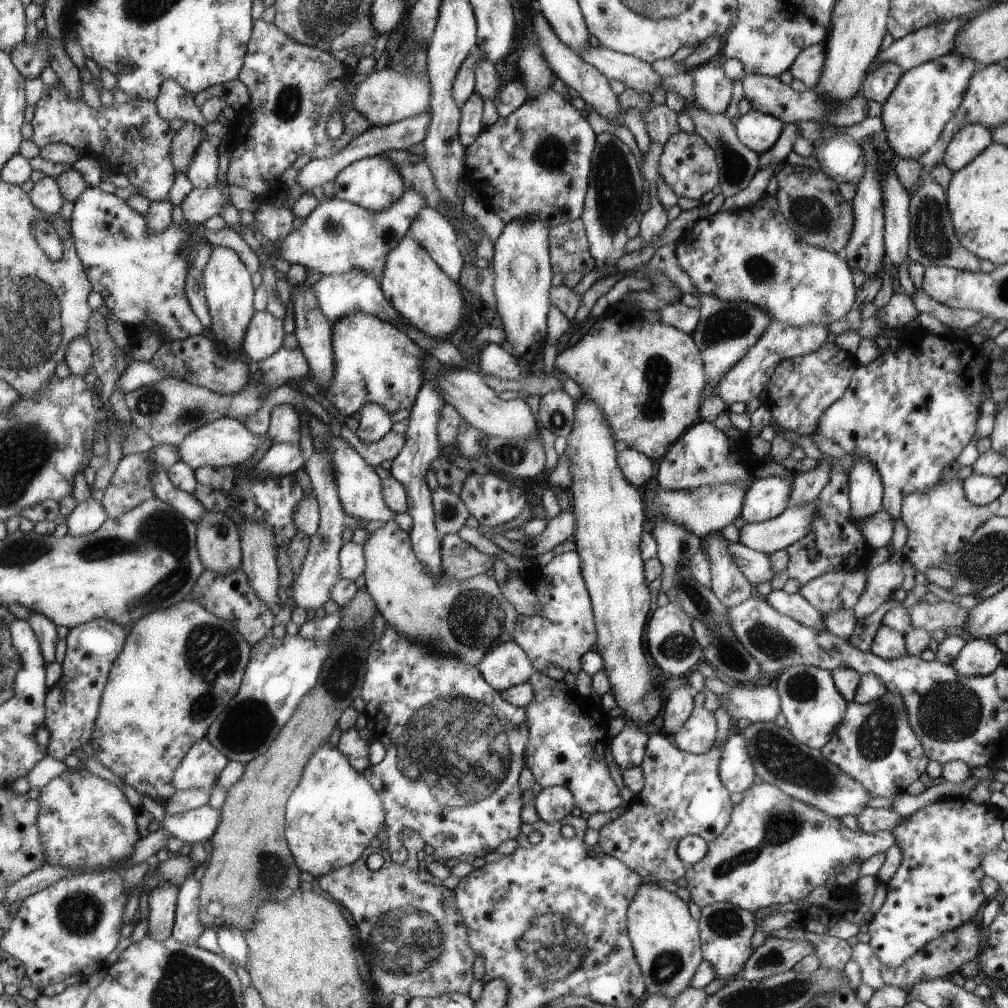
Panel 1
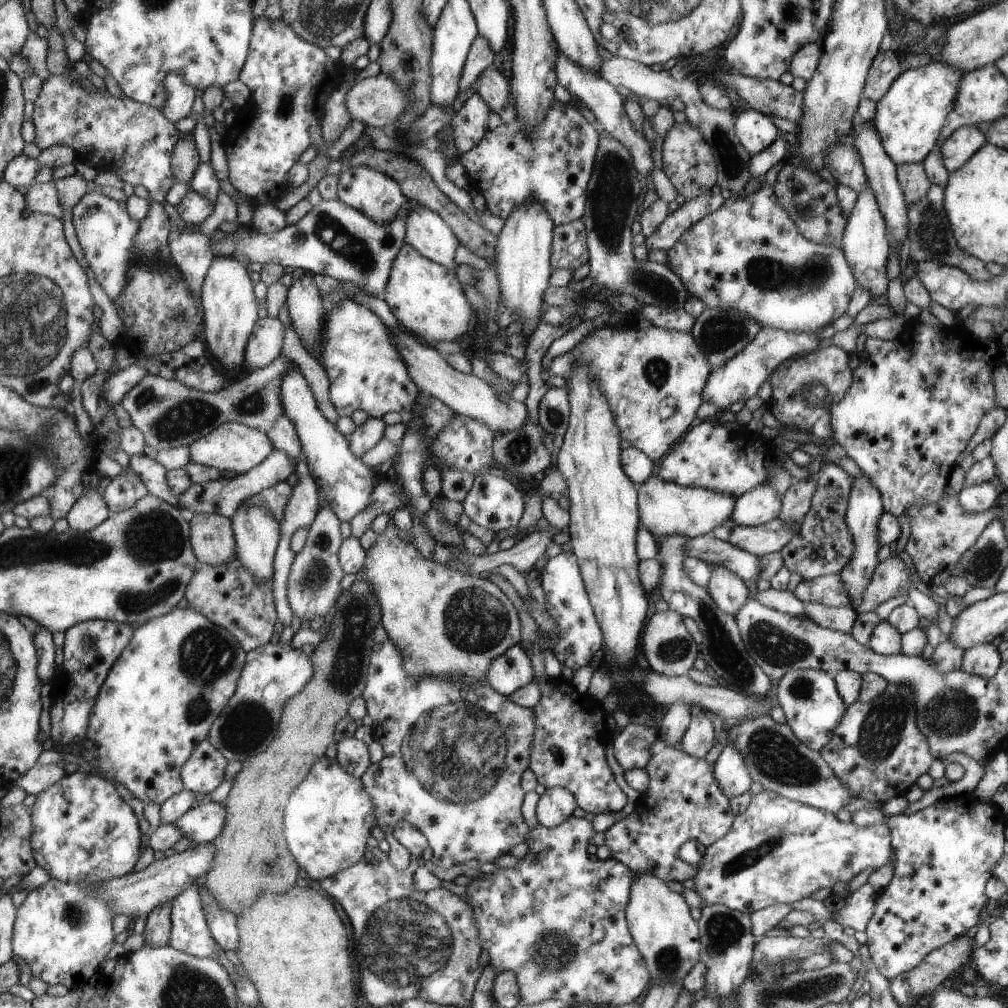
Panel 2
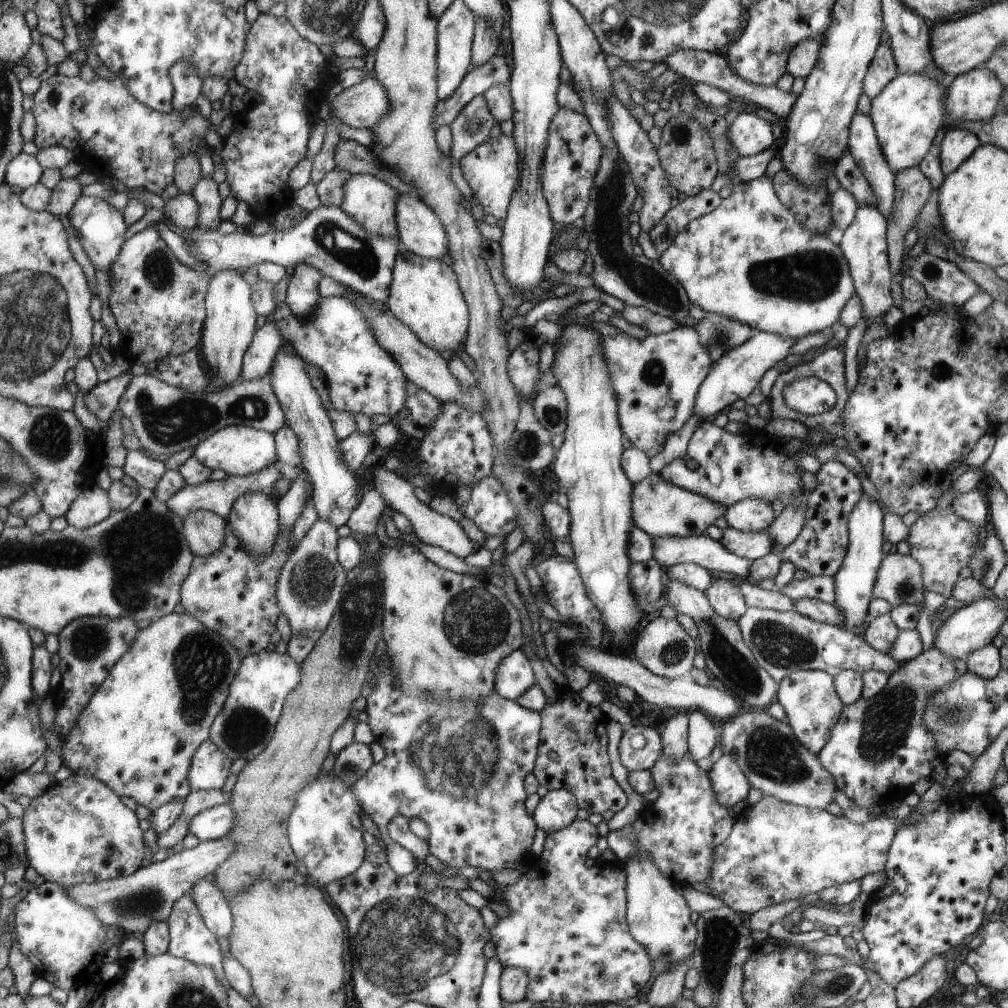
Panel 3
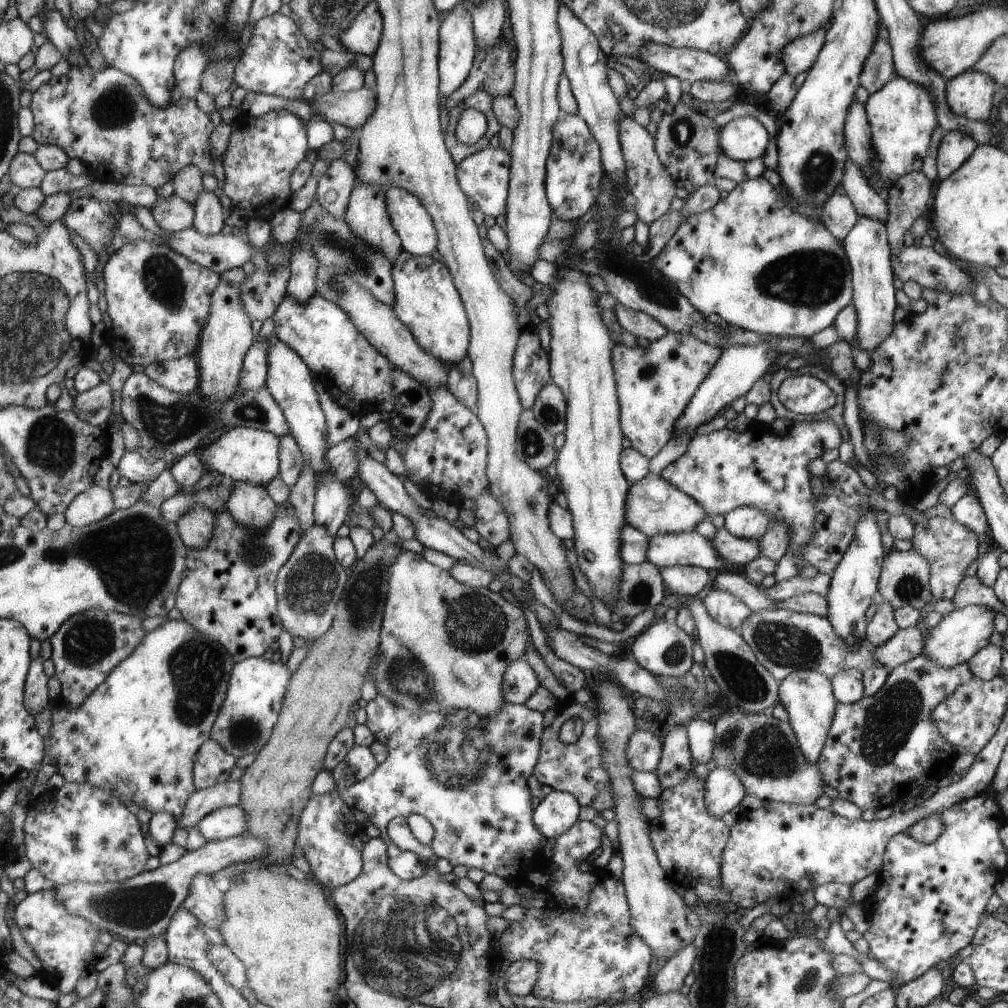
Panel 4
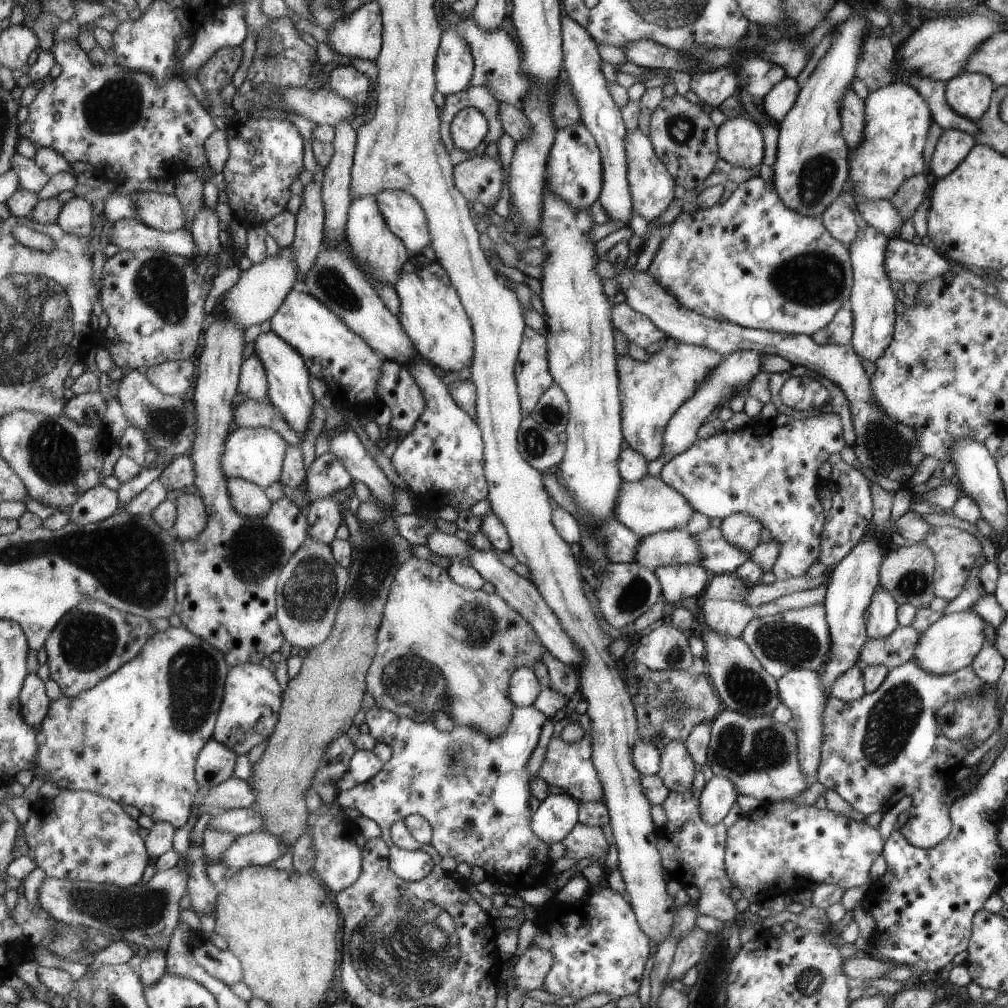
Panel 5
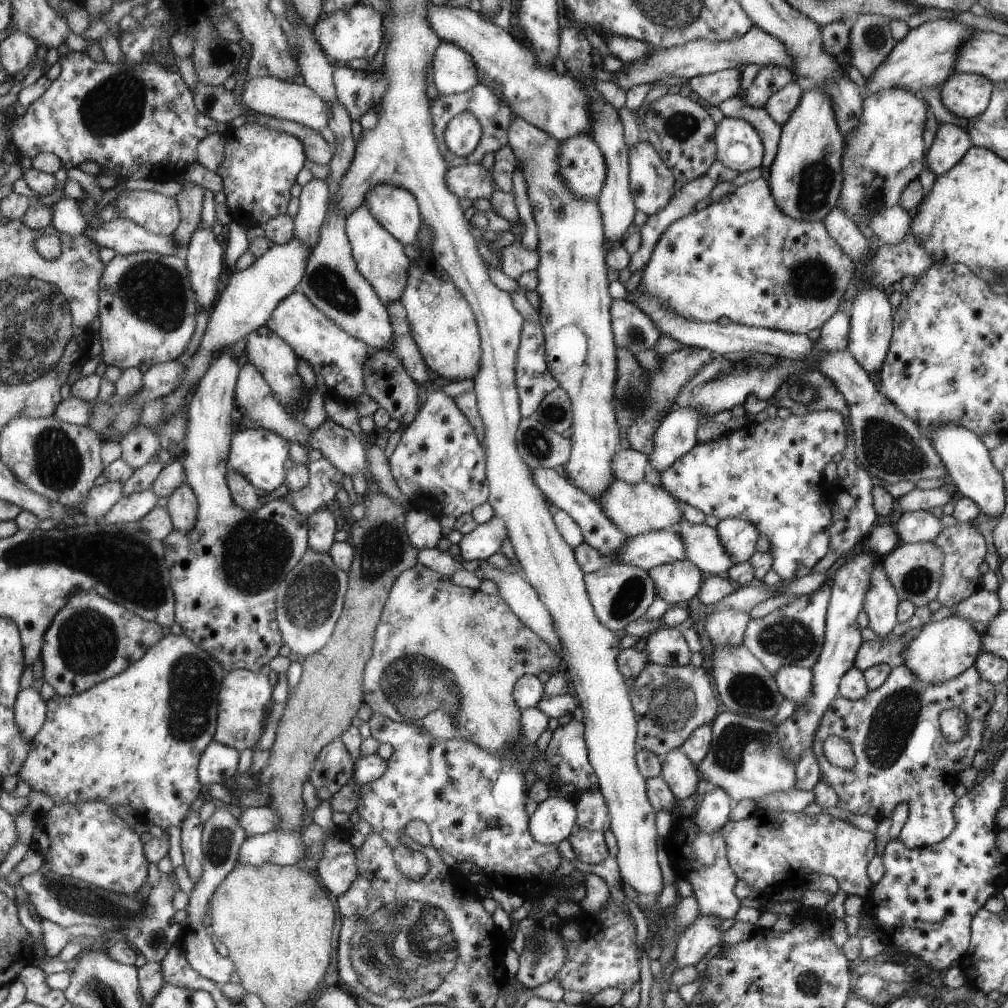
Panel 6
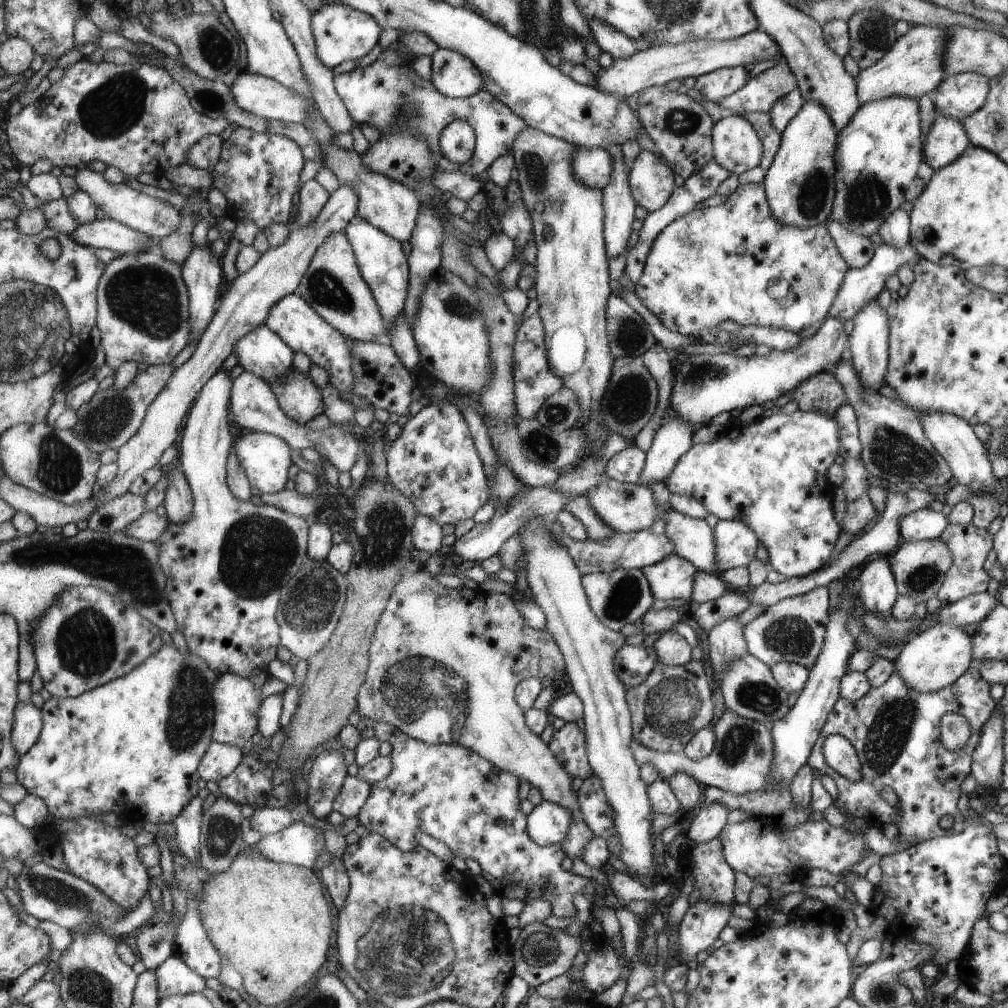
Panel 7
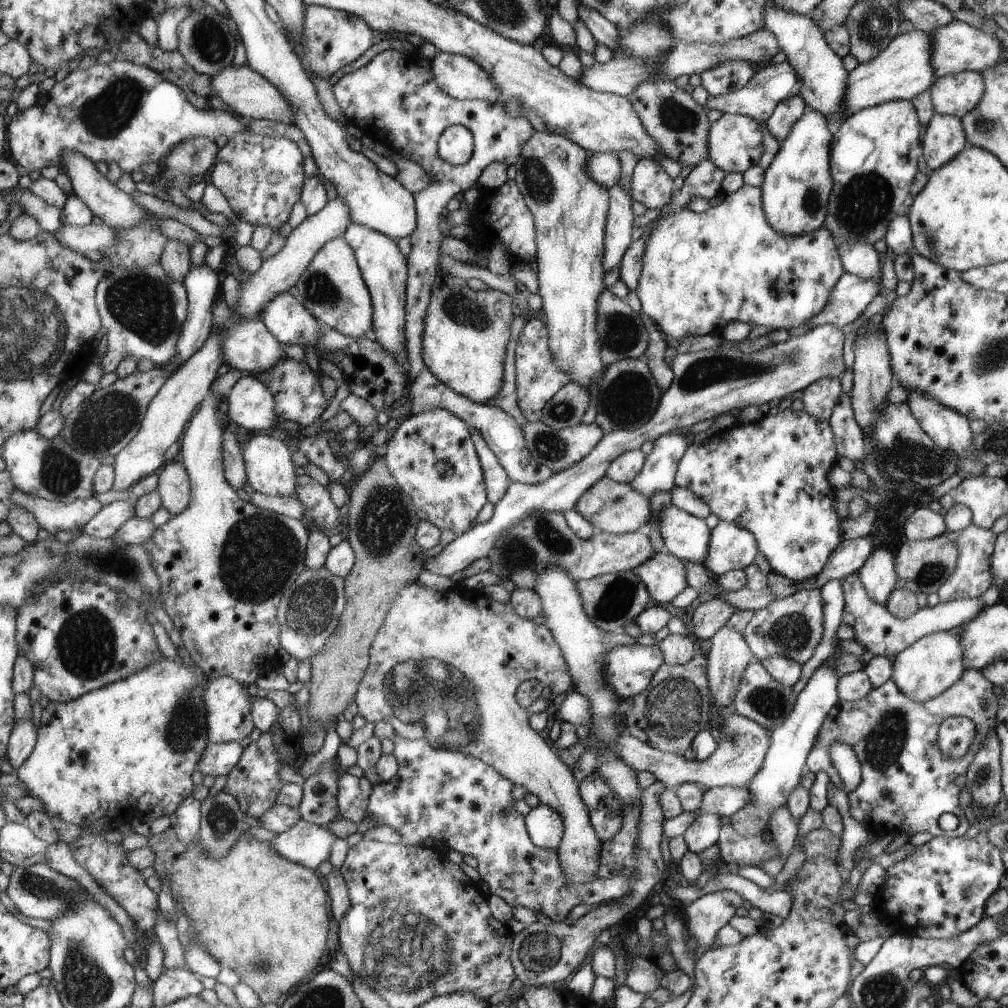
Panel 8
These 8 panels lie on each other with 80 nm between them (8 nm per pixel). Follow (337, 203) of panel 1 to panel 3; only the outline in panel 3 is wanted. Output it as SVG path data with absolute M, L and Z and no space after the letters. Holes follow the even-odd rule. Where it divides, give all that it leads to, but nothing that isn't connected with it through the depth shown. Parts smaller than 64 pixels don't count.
M320 204L307 218L290 231L271 229L266 235L256 237L248 229L237 229L224 234L219 231L193 231L186 236L195 258L205 262L209 271L243 270L260 262L269 261L296 268L297 265L313 265L325 276L360 292L371 301L384 303L392 279L394 256L401 245L399 239L372 235L343 207Z

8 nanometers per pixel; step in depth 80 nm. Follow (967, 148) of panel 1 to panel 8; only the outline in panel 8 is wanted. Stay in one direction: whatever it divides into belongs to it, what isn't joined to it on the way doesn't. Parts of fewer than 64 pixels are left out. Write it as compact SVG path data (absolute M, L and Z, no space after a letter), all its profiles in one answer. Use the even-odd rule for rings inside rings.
M934 113L925 128L925 164L931 171L939 169L967 147L963 122L955 116Z

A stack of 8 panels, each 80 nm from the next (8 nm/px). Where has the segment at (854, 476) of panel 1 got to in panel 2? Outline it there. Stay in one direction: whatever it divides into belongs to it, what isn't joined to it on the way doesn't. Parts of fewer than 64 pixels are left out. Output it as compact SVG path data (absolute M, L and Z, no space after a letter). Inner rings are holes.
M865 474L864 476L855 477L844 514L854 547L851 556L847 559L847 564L844 564L837 574L845 592L848 594L848 604L851 609L862 601L865 587L868 586L868 582L872 579L873 571L878 563L876 552L882 546L877 540L877 523L879 523L882 514L884 514L884 507L878 488L872 484Z

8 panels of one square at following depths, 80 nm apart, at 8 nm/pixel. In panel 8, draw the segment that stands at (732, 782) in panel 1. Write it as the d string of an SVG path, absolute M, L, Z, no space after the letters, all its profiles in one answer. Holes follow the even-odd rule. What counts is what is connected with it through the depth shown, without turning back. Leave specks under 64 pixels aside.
M717 814L697 816L682 835L688 851L697 855L711 844L718 843L721 828L721 816Z

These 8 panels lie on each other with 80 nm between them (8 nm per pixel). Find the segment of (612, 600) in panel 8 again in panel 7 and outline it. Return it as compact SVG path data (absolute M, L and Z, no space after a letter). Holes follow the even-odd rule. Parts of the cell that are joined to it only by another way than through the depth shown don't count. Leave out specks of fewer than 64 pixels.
M615 568L610 572L585 574L581 584L584 585L592 612L600 618L601 625L611 631L619 631L625 624L633 624L635 620L641 619L652 604L649 582L641 569Z

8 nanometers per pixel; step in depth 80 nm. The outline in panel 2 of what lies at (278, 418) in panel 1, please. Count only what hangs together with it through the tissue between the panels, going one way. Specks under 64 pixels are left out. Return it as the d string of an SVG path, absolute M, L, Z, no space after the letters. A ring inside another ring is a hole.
M285 414L281 415L275 426L268 432L276 448L289 456L297 464L300 461L303 445L296 424Z

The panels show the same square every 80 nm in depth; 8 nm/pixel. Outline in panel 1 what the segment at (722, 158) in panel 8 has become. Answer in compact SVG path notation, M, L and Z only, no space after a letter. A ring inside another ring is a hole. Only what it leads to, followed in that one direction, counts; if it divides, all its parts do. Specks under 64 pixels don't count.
M749 109L737 118L734 127L739 142L749 150L761 154L773 146L785 124L773 115Z

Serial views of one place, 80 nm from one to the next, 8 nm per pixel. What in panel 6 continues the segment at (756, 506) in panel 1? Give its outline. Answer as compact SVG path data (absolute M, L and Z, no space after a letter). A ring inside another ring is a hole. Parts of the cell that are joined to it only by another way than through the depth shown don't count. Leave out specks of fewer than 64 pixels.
M739 518L721 519L716 526L716 532L725 552L733 558L733 565L748 561L755 552L759 534L751 522Z

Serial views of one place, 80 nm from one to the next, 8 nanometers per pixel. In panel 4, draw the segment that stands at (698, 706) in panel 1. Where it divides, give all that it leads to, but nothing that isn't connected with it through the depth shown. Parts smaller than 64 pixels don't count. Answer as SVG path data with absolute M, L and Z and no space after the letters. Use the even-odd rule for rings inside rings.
M693 717L685 726L688 749L694 764L705 762L712 758L715 744L714 724L699 717Z

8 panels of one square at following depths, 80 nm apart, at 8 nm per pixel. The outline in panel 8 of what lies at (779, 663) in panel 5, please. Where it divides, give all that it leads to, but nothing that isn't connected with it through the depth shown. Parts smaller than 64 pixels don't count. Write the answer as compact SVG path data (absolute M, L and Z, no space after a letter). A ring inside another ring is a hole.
M820 589L795 591L790 596L769 602L767 606L754 612L753 618L747 622L742 634L757 661L767 660L769 656L785 656L785 658L803 665L812 658L813 652L824 636L824 596Z

